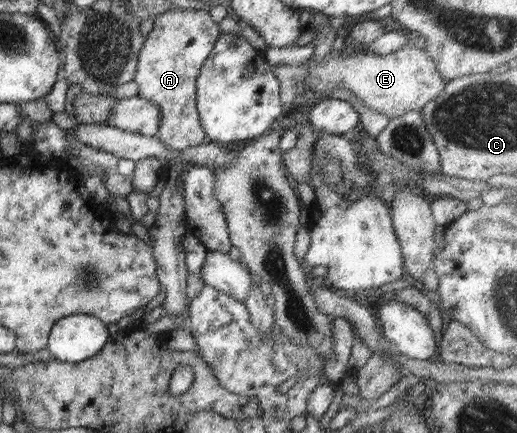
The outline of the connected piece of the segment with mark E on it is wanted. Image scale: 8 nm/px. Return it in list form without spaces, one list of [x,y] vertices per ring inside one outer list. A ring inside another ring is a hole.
[[[406,45],[402,50],[387,56],[365,53],[344,56],[343,52],[336,51],[322,58],[320,62],[310,59],[302,66],[280,65],[274,68],[273,72],[281,83],[282,103],[288,109],[295,108],[303,95],[308,95],[314,100],[330,98],[332,90],[340,87],[350,90],[364,107],[388,117],[389,120],[409,111],[420,111],[428,102],[438,98],[444,86],[448,84],[438,73],[432,56],[412,45]],[[304,89],[307,93],[303,92]]]

